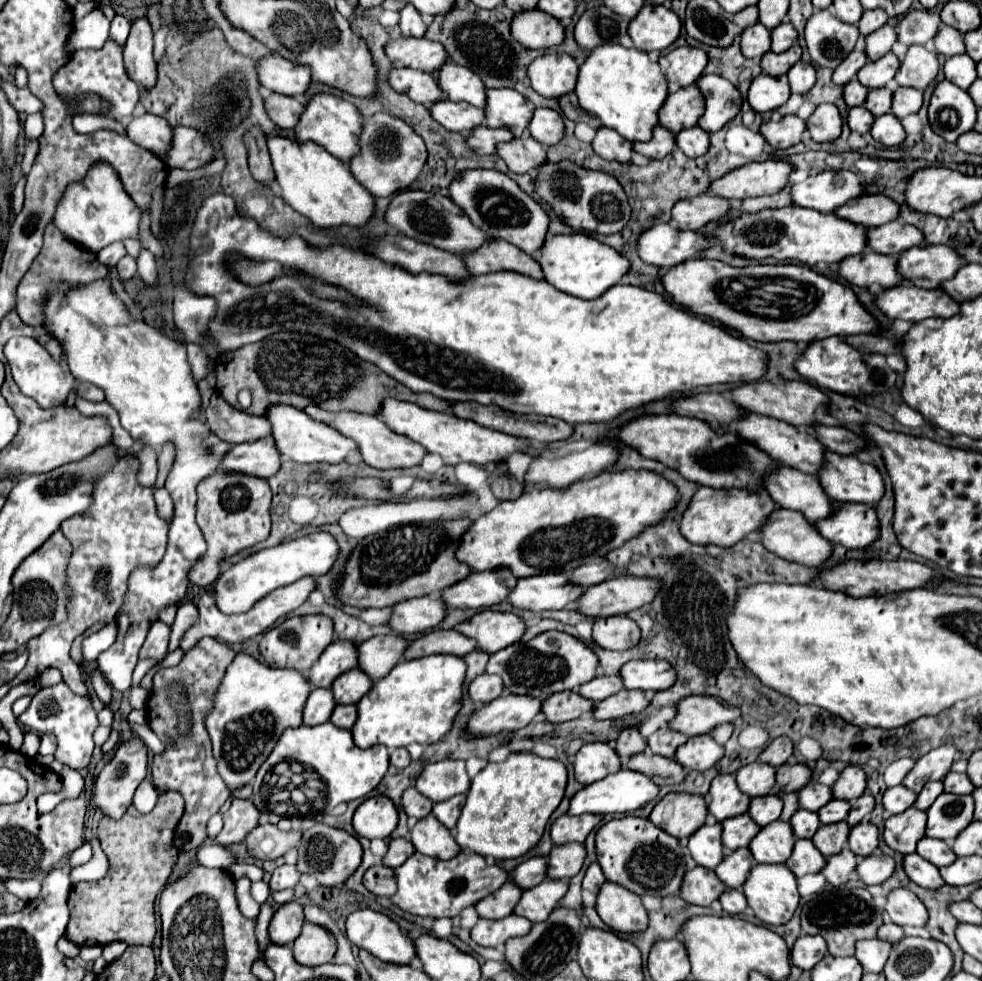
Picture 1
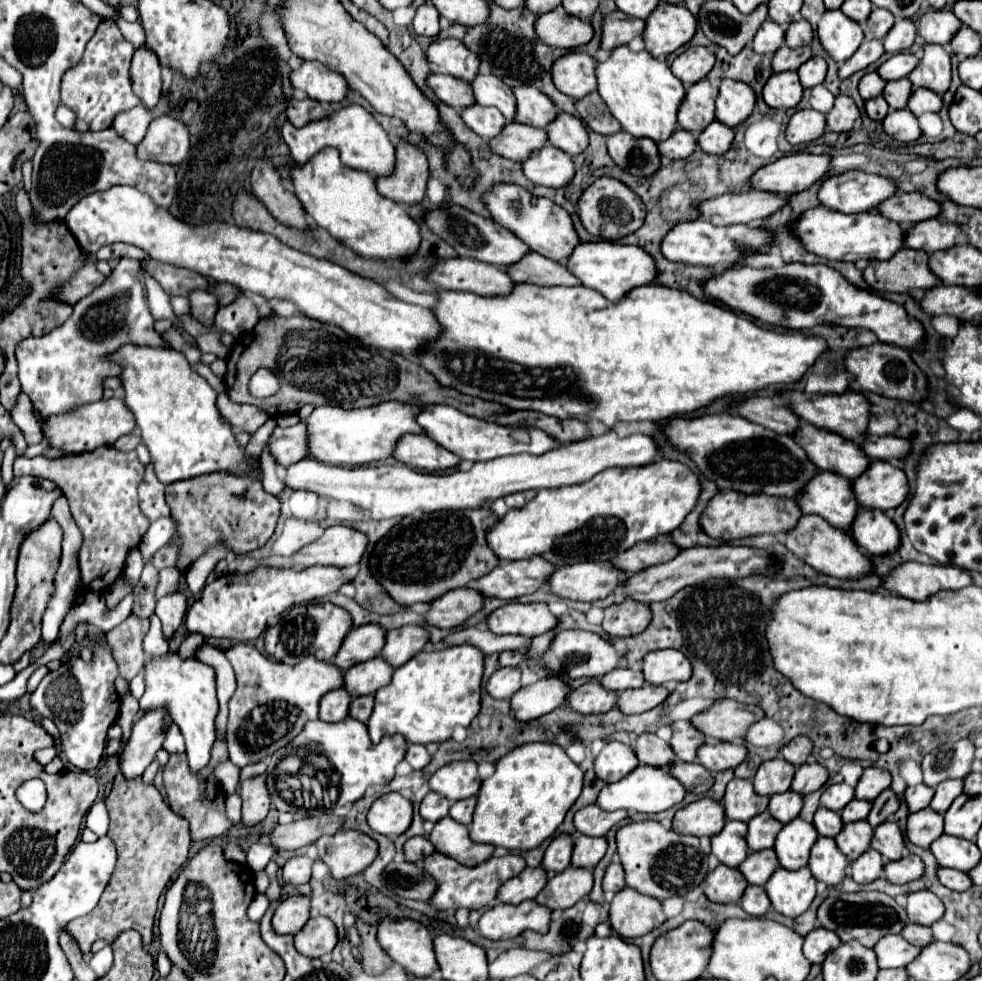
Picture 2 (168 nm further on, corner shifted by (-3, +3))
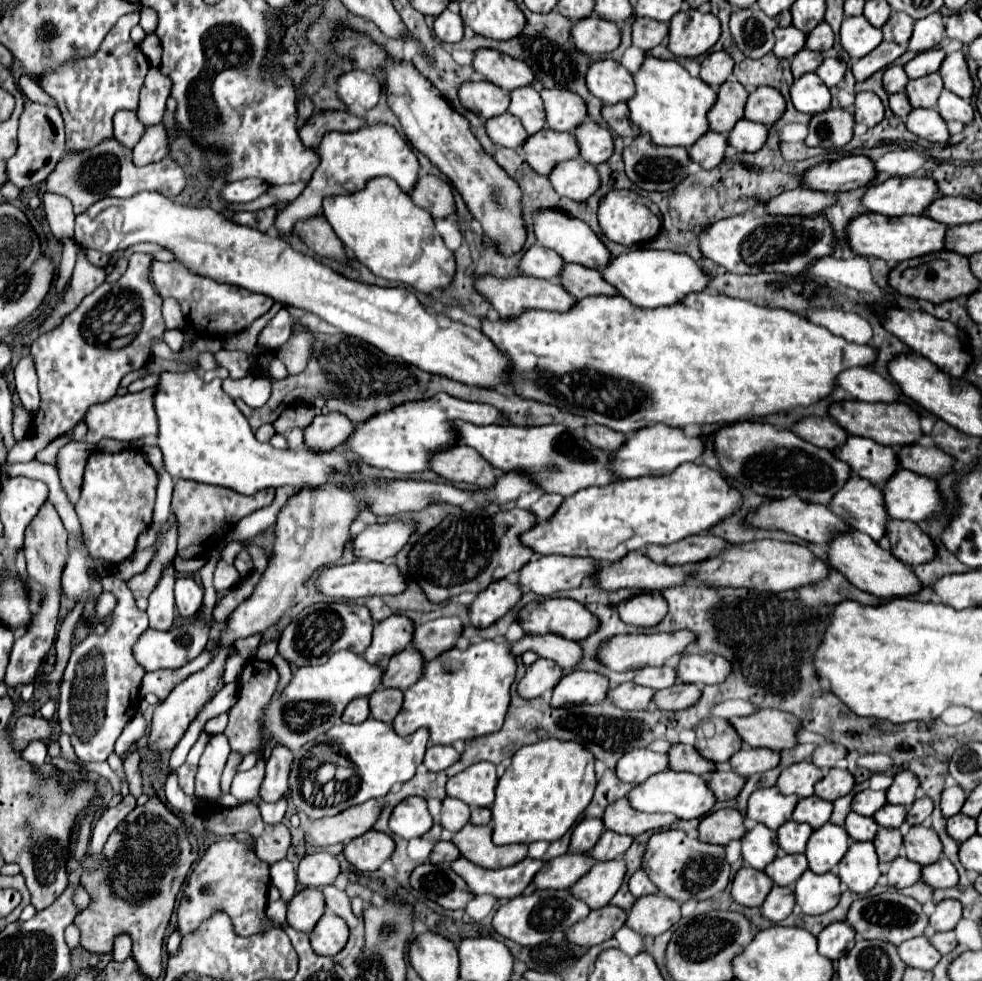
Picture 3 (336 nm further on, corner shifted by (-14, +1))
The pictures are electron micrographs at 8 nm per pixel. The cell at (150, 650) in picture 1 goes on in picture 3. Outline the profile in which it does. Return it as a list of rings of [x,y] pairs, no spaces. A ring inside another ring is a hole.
[[[179,576],[175,582],[175,604],[181,618],[195,618],[201,608],[203,588],[191,576]]]

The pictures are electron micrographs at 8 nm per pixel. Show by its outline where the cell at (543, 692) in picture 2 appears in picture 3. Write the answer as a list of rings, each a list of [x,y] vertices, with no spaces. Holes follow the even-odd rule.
[[[575,670],[563,676],[553,692],[549,706],[551,708],[567,708],[577,704],[591,704],[605,700],[607,694],[607,678],[597,672],[581,672]]]

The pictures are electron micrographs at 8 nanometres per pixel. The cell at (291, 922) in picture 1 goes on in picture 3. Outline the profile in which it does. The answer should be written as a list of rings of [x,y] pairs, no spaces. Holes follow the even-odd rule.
[[[305,888],[293,896],[287,904],[287,924],[299,932],[311,932],[323,916],[325,900],[321,890]]]

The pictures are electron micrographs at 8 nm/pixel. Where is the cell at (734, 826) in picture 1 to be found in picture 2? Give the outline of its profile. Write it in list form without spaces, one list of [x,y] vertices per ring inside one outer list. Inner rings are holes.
[[[762,812],[756,818],[752,818],[748,822],[748,848],[752,852],[756,850],[764,850],[764,848],[772,848],[774,840],[776,840],[776,832],[780,832],[782,824],[778,820],[774,820],[770,816],[770,812]]]

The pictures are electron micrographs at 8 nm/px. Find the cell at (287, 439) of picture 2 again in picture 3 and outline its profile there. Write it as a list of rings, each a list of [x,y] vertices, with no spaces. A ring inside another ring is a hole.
[[[337,412],[315,416],[313,422],[303,430],[305,446],[315,452],[331,452],[335,446],[347,440],[351,426],[353,422]]]

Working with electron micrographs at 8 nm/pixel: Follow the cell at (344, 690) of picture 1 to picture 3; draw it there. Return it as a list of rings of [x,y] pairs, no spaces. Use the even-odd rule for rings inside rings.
[[[407,646],[403,652],[389,658],[385,672],[383,672],[381,686],[407,690],[409,686],[413,686],[419,680],[421,668],[423,668],[421,654],[413,646]]]

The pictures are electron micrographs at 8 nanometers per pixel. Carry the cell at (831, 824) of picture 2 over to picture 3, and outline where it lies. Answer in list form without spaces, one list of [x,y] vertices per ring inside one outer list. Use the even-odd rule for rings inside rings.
[[[851,812],[845,818],[845,830],[853,840],[873,840],[873,836],[879,830],[879,826],[875,824],[873,818],[867,818],[867,816]]]

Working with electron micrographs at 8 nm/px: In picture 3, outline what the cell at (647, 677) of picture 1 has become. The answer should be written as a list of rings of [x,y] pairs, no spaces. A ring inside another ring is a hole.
[[[683,654],[679,664],[675,666],[677,680],[685,684],[705,686],[705,684],[719,684],[731,672],[731,664],[717,654]]]

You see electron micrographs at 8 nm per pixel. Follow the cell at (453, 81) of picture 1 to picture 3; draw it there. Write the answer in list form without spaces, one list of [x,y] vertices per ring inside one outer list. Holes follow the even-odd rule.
[[[523,86],[523,88],[511,90],[509,98],[511,98],[509,112],[521,120],[527,134],[539,132],[545,124],[545,110],[543,110],[539,92],[531,86]]]

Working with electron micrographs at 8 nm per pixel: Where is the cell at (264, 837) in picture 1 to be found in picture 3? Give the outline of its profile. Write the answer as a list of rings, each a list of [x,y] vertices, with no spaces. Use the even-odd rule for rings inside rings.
[[[369,800],[365,804],[347,808],[345,812],[331,816],[331,818],[319,818],[313,820],[305,832],[305,842],[319,848],[319,846],[331,846],[331,844],[347,844],[353,838],[365,834],[373,828],[379,812],[381,812],[383,800]]]

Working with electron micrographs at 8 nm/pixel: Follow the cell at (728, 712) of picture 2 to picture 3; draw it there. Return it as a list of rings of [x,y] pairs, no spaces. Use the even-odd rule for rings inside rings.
[[[757,708],[749,716],[729,718],[729,724],[745,744],[753,748],[771,748],[775,752],[795,746],[795,732],[801,726],[799,718],[793,714],[773,708]]]

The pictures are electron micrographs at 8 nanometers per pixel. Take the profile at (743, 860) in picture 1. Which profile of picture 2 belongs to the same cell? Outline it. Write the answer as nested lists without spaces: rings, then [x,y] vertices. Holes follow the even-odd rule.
[[[760,850],[760,852],[750,854],[738,868],[746,876],[748,884],[764,886],[768,882],[768,878],[772,876],[774,868],[780,868],[780,862],[776,860],[776,852]]]

